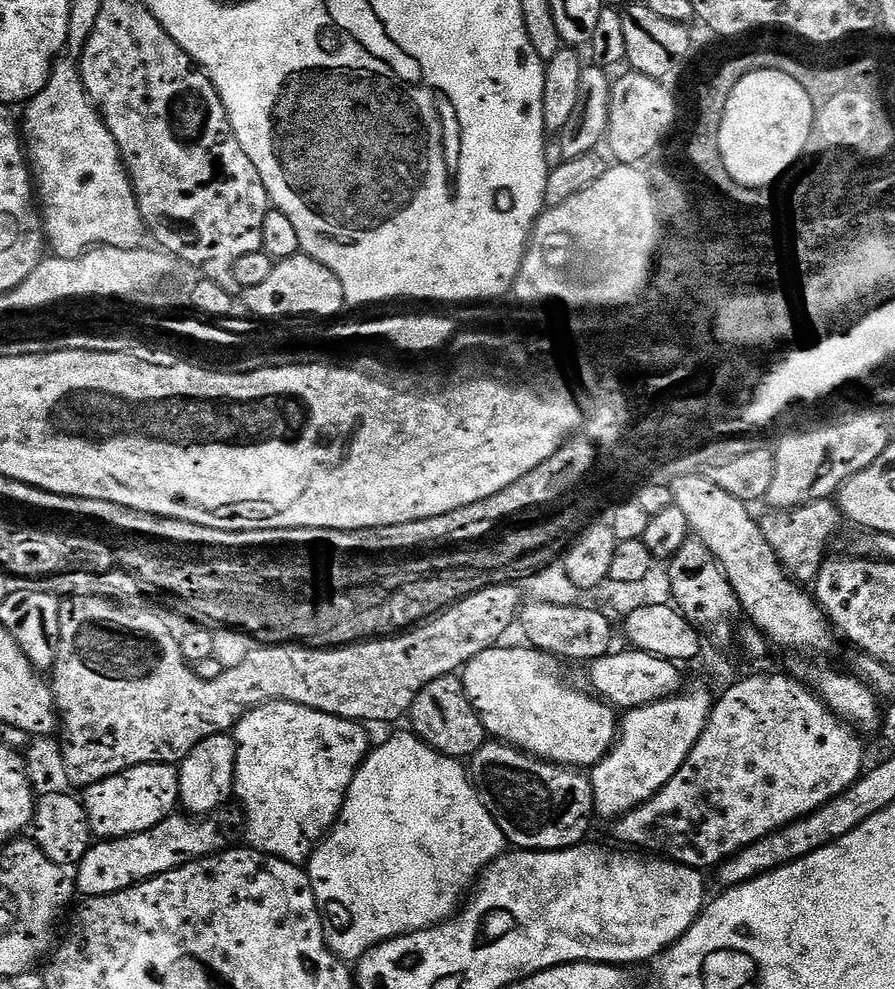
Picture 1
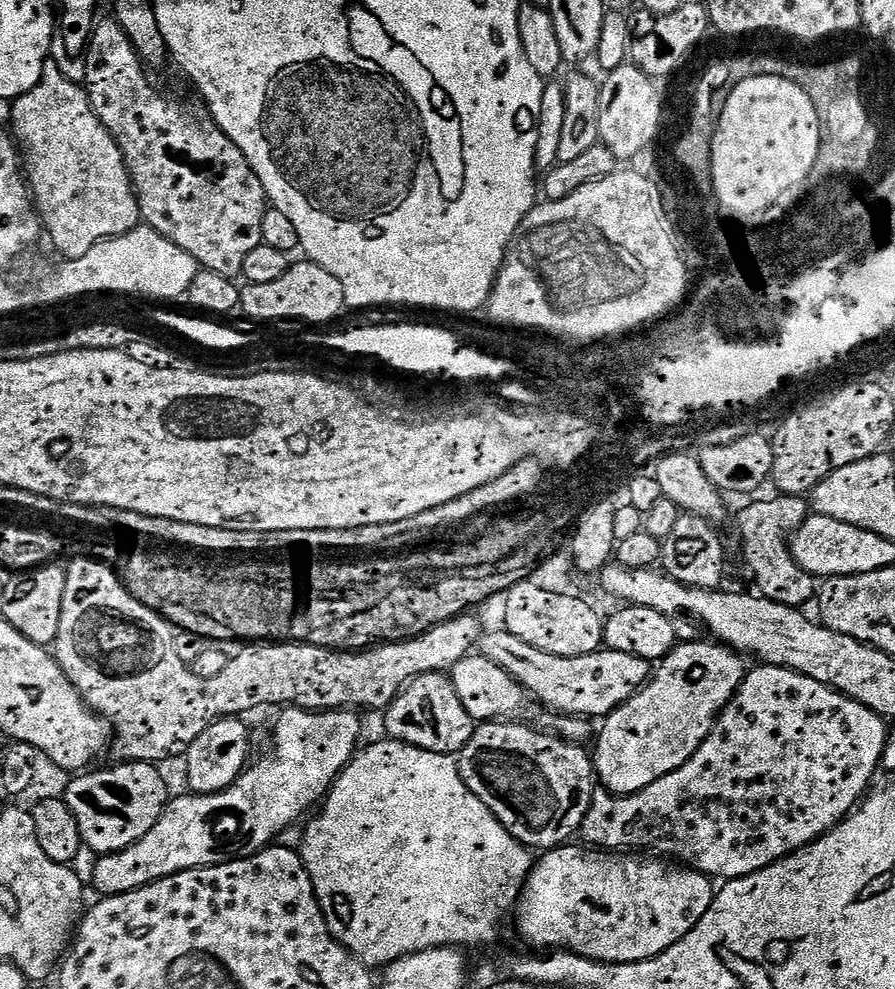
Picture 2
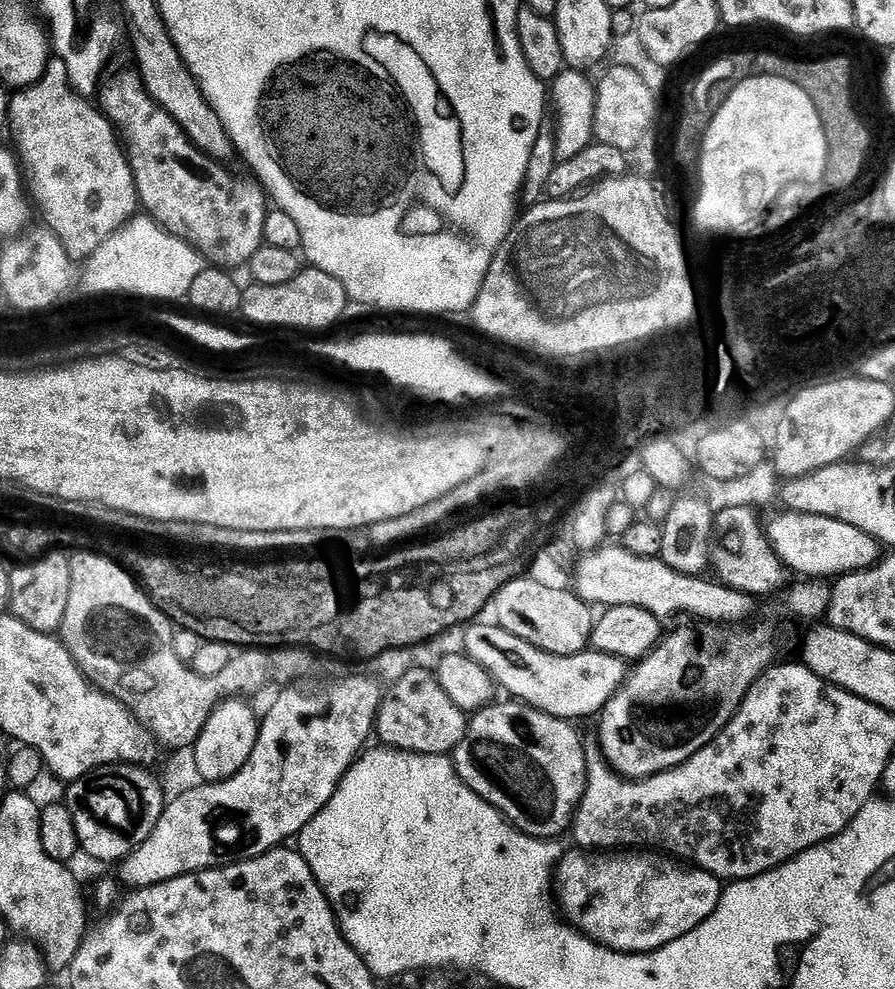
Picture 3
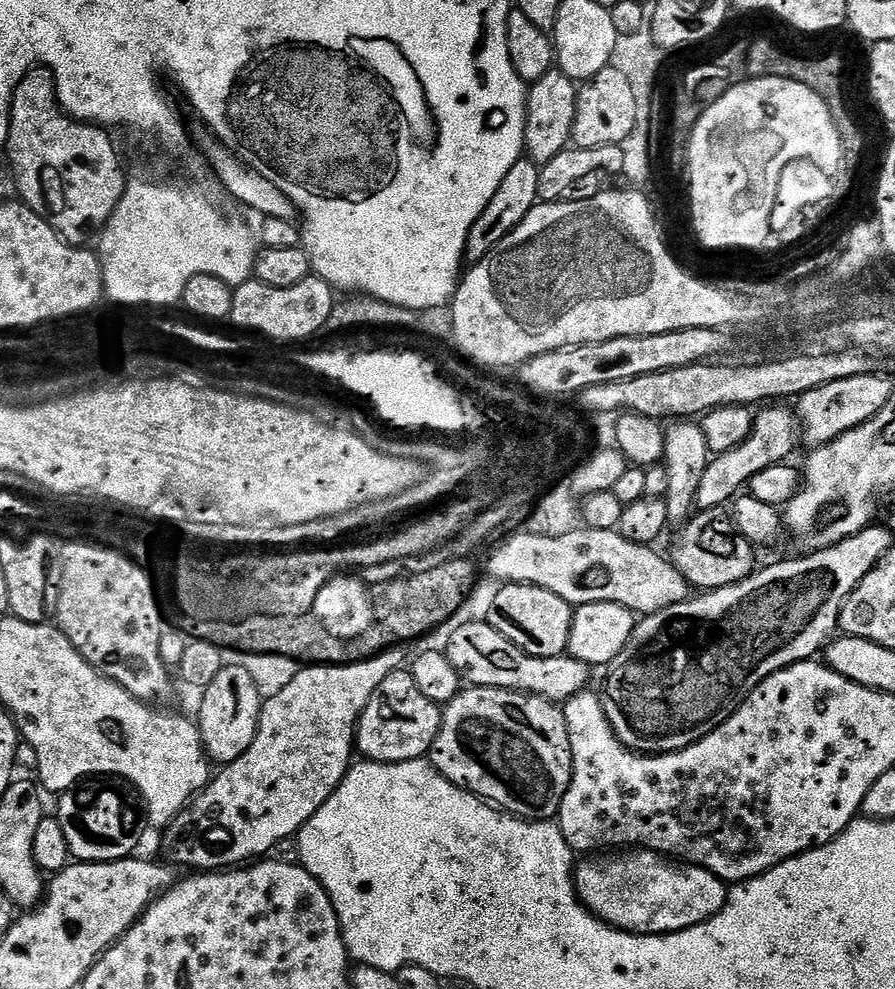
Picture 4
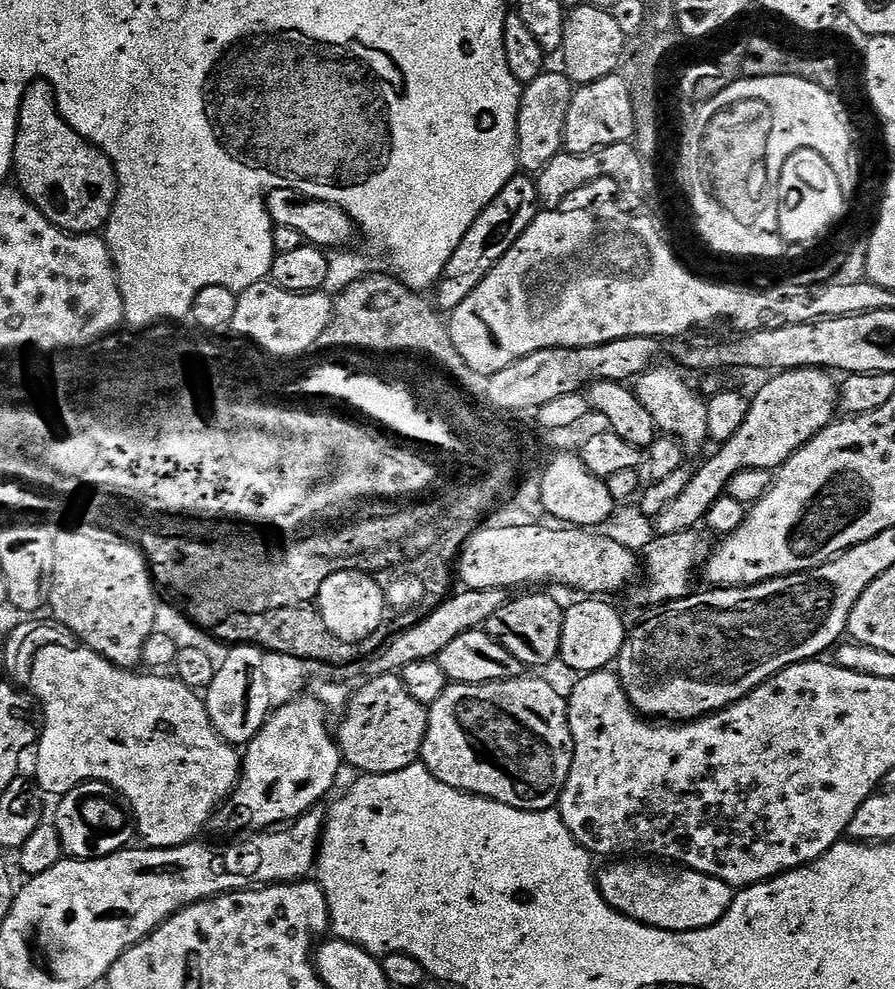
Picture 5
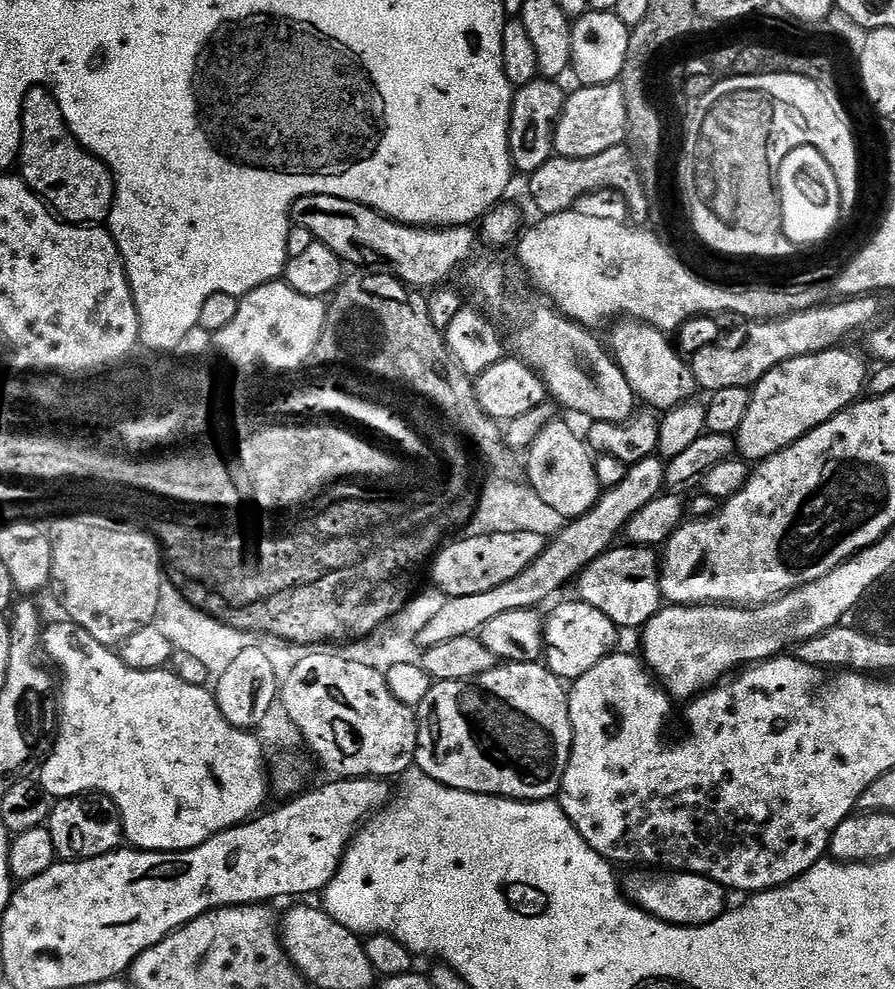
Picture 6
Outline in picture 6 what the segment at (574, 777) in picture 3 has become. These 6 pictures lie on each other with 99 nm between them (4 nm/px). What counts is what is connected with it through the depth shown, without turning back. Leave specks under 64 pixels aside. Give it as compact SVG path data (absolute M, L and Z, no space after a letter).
M500 662L495 668L486 670L468 680L437 680L433 683L430 694L422 698L418 709L418 746L416 747L415 767L425 772L430 778L450 786L454 790L473 792L479 796L502 796L506 800L550 800L559 793L560 783L566 774L566 766L570 762L572 749L572 727L570 726L570 710L568 709L569 689L565 681L559 680L549 672L543 663L516 664Z

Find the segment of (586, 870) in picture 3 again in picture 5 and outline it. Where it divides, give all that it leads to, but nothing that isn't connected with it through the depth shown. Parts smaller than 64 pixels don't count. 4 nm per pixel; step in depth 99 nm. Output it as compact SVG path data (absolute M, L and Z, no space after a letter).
M616 858L605 864L608 865L596 872L596 885L600 887L602 898L606 898L606 902L614 910L642 922L648 928L661 928L667 932L702 930L706 926L714 926L714 922L722 919L732 904L734 889L731 884L693 868L661 862L656 858Z

